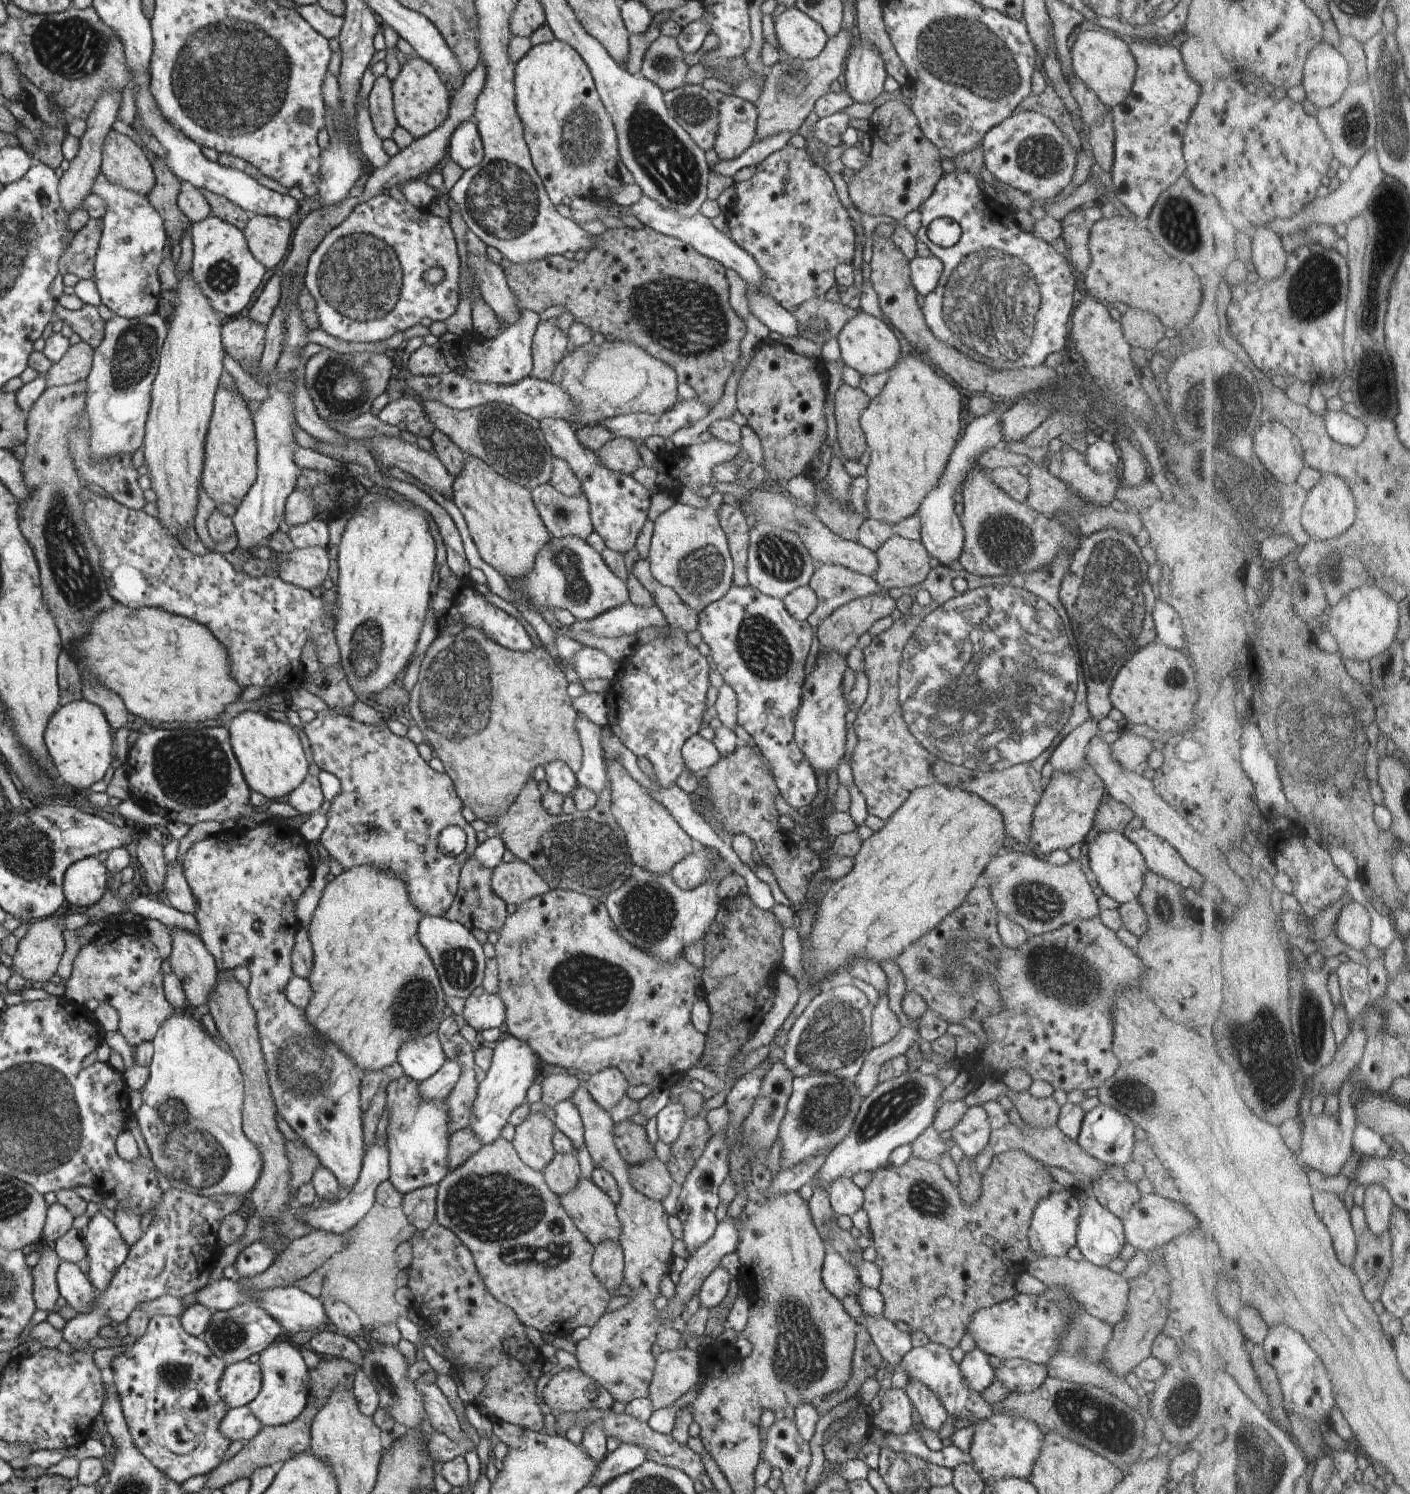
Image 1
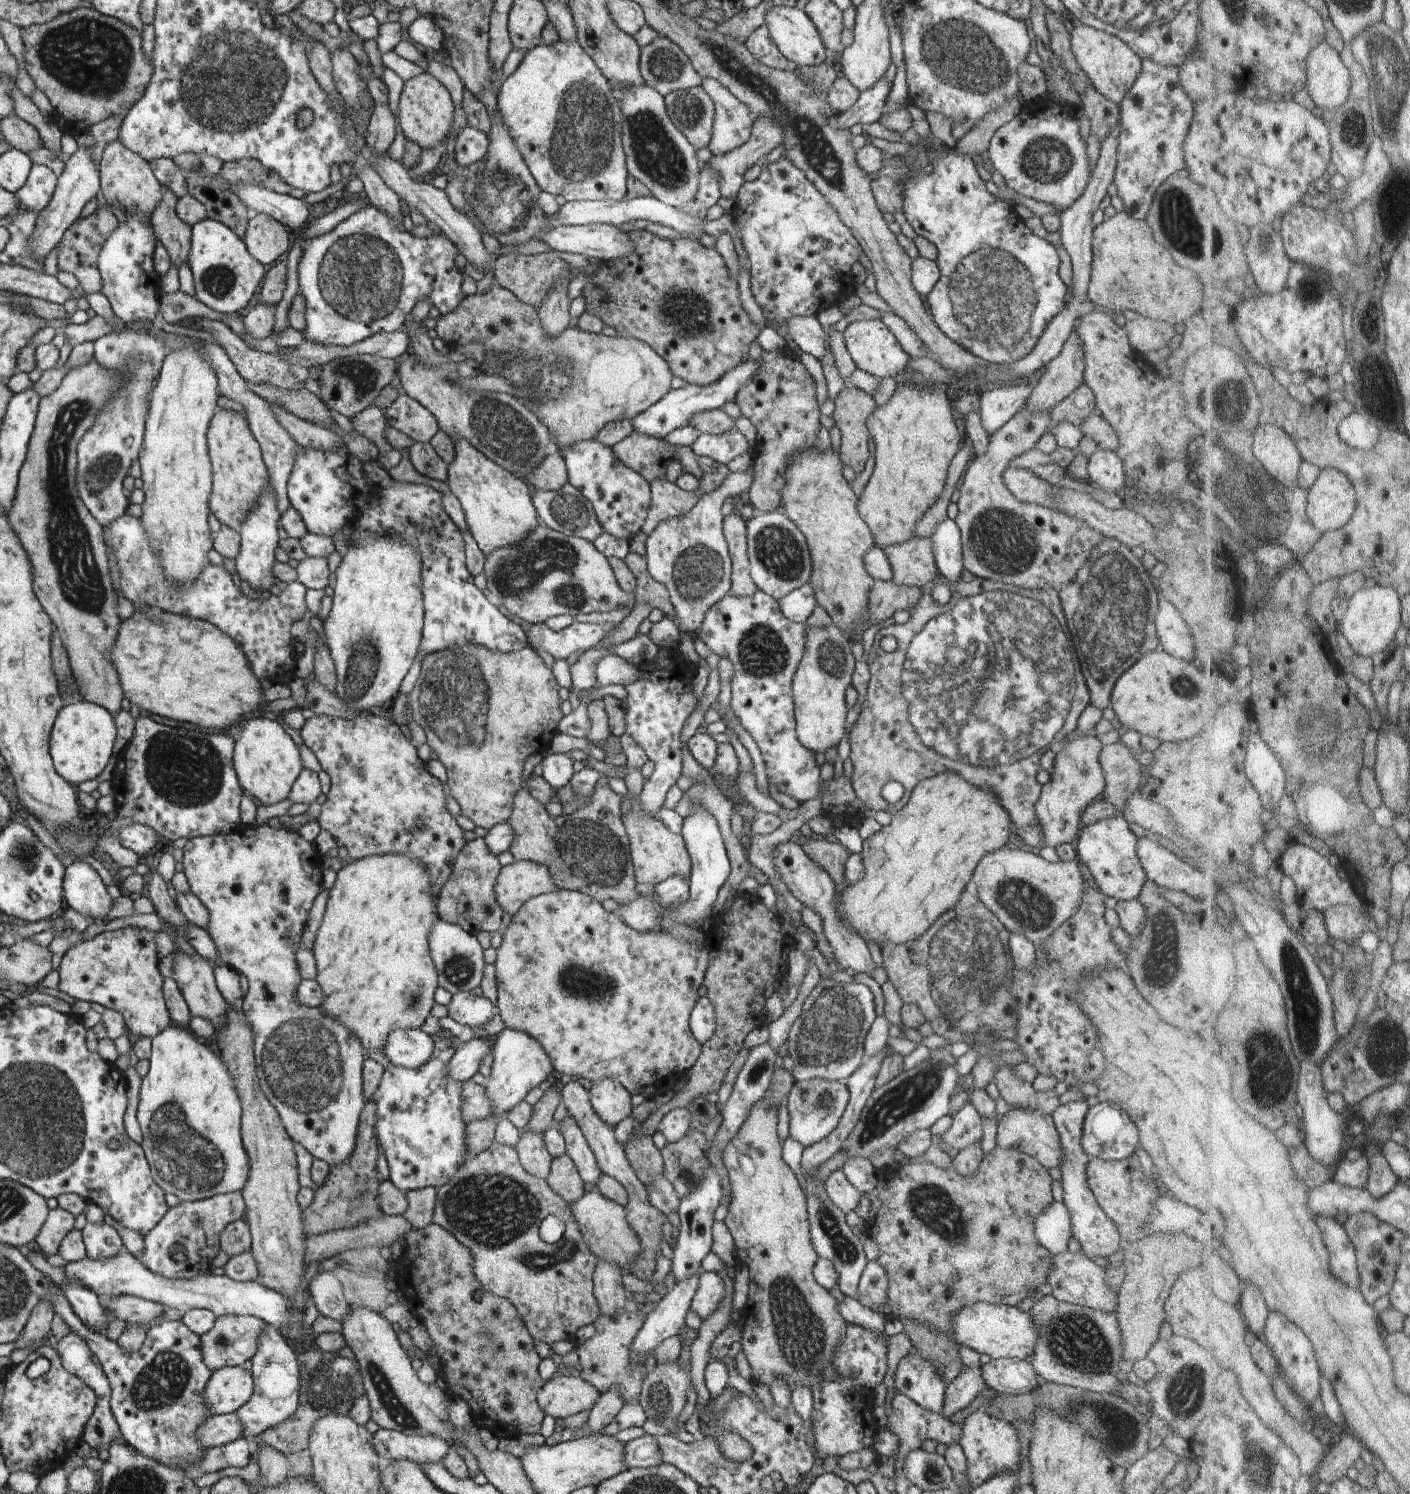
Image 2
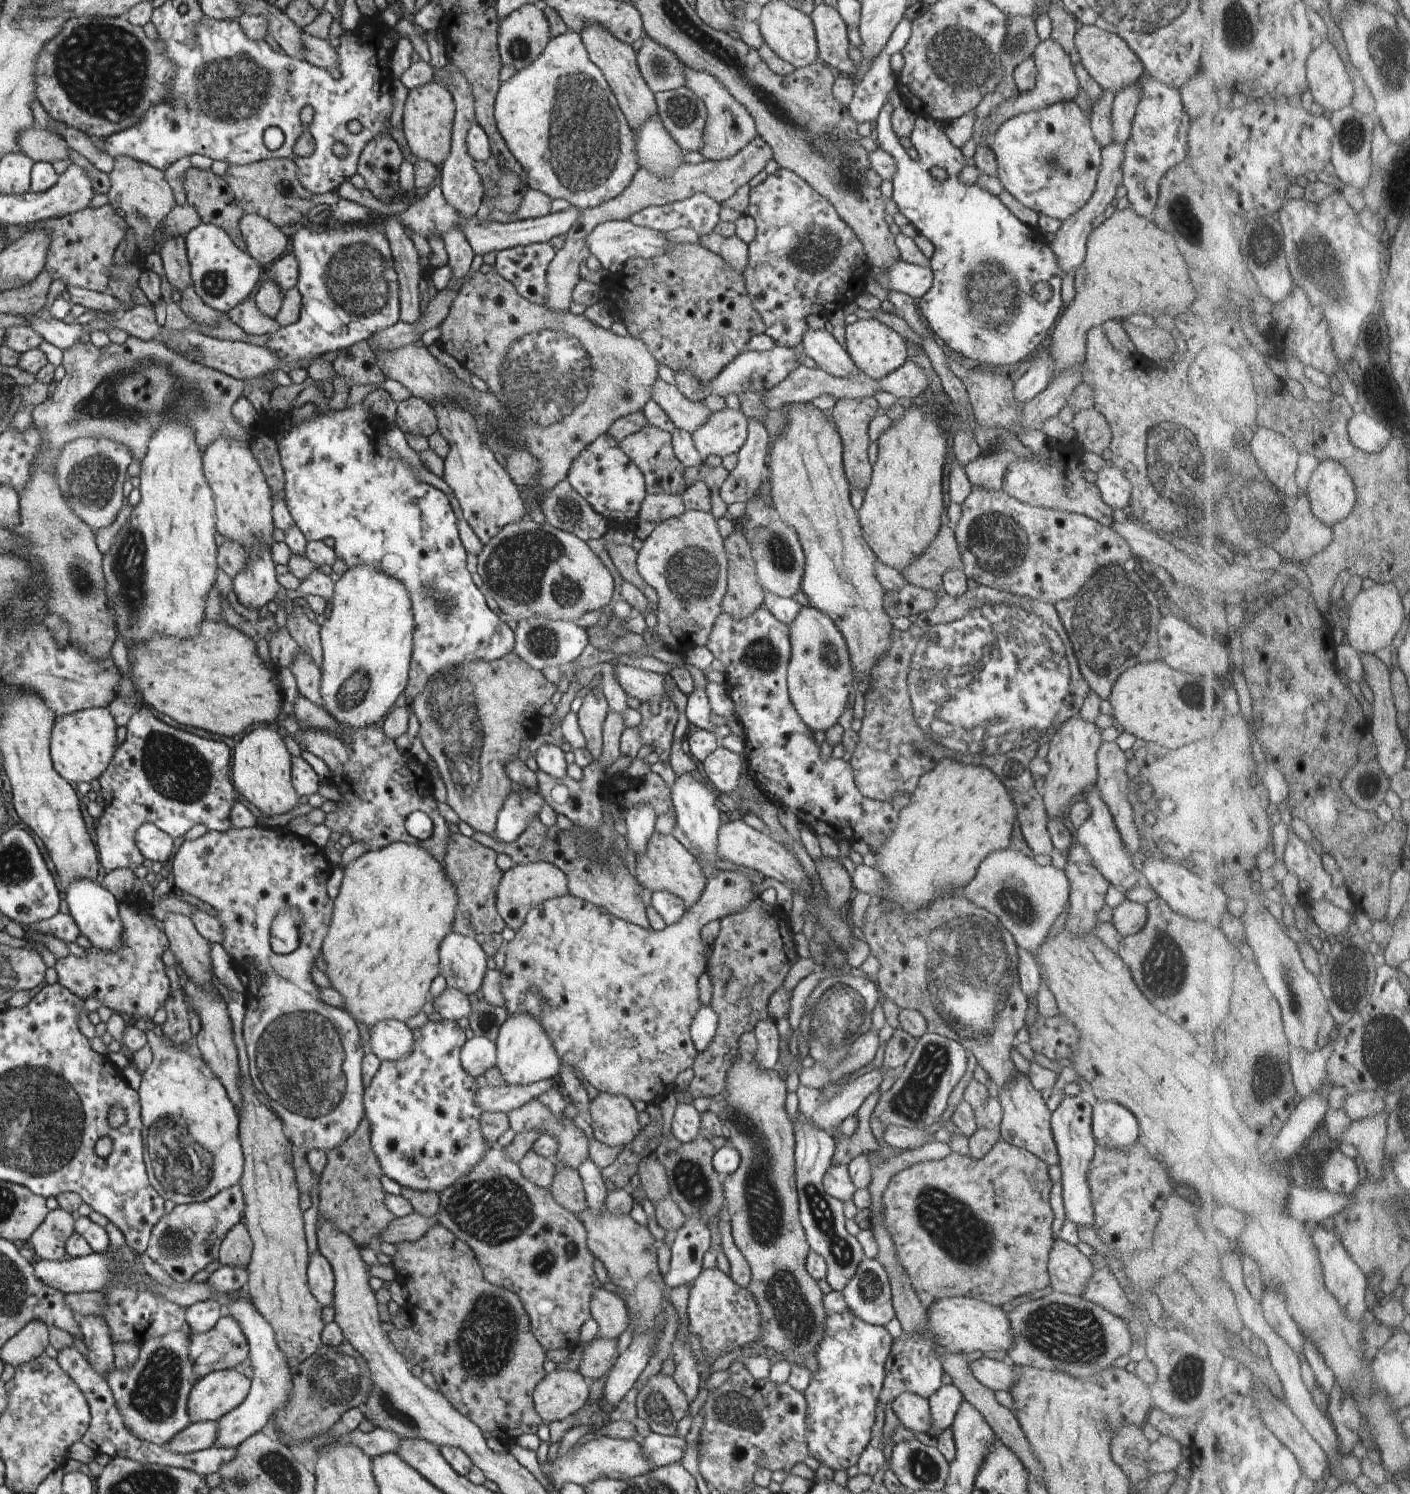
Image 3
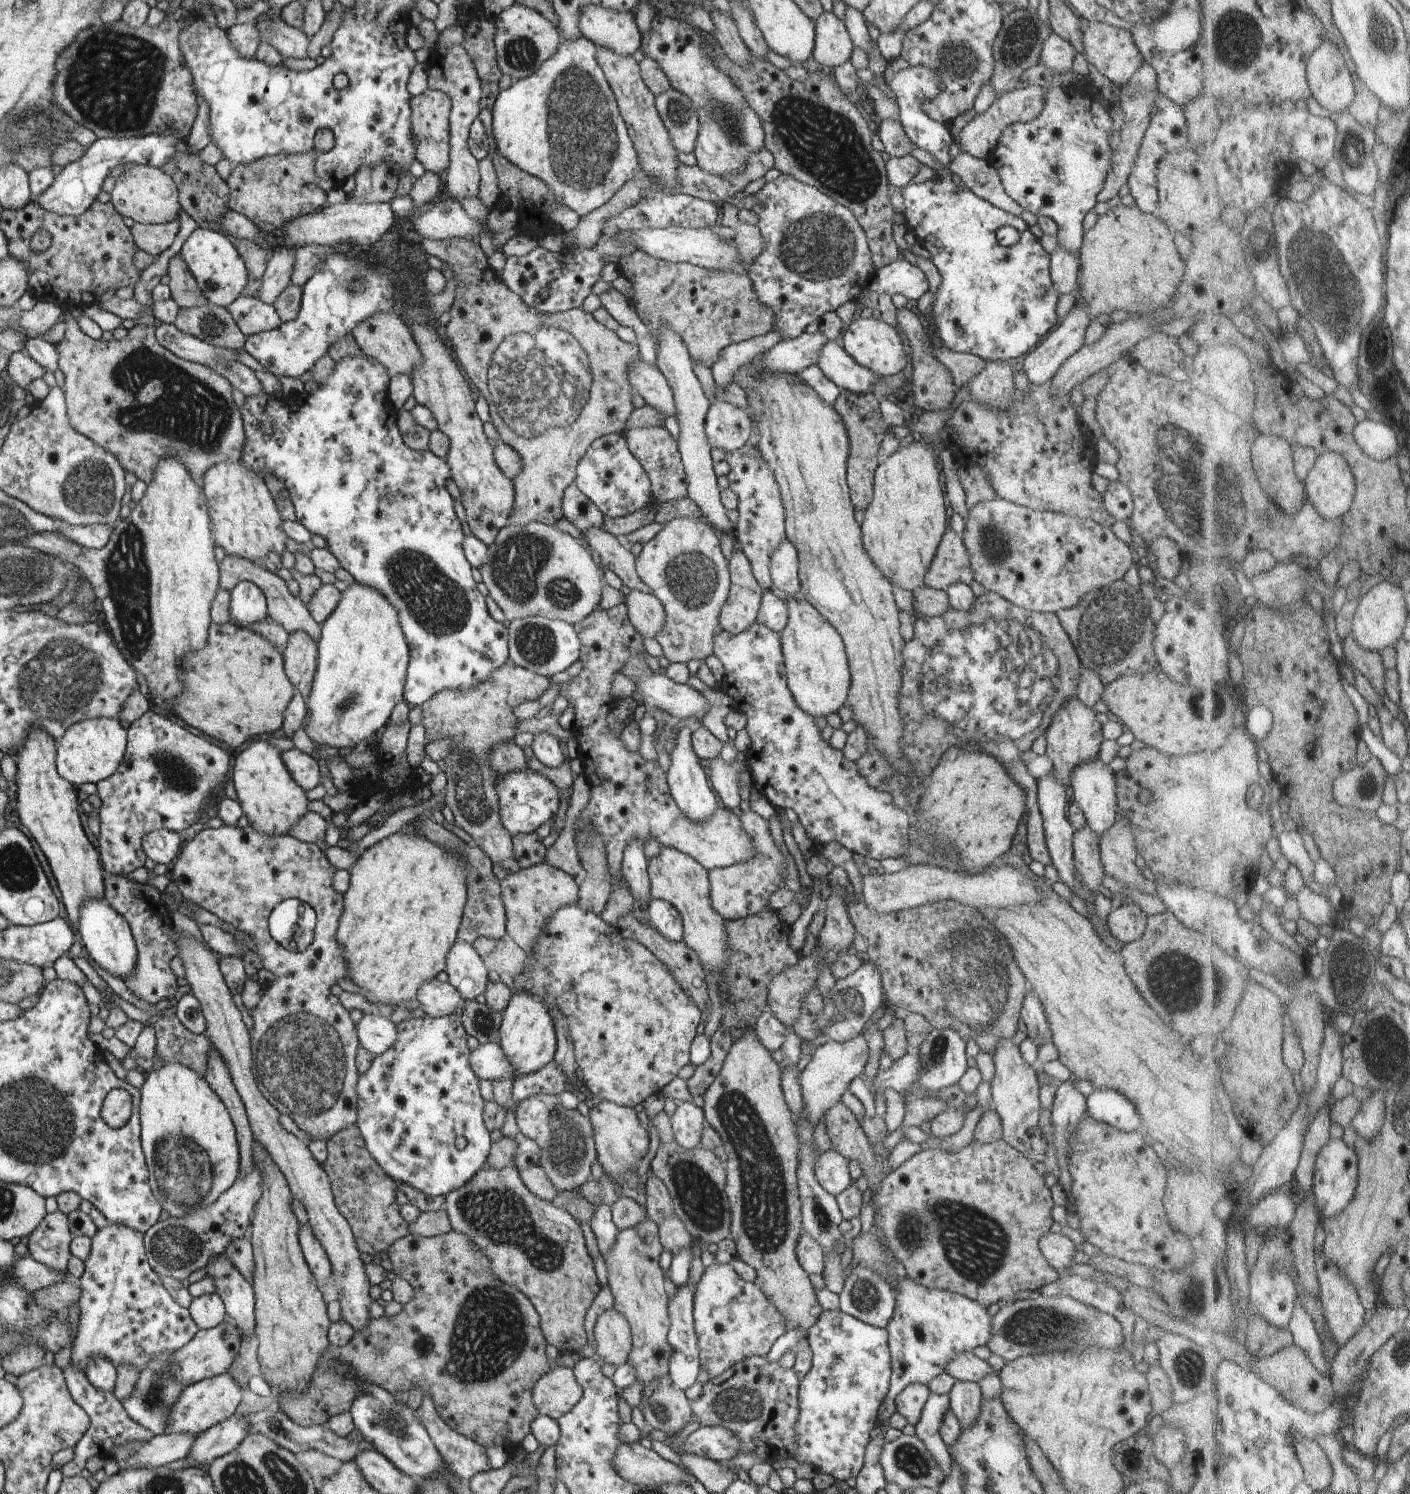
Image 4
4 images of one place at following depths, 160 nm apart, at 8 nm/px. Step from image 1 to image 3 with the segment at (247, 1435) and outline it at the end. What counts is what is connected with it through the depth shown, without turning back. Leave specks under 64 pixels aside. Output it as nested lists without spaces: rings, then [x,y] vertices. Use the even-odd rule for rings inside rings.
[[[217,1421],[188,1424],[161,1447],[176,1454],[190,1454],[214,1446]]]

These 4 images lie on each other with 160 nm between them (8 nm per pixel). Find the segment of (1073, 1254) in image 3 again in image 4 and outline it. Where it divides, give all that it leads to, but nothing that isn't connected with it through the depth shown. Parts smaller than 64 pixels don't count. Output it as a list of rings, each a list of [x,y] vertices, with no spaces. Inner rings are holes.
[[[1048,1232],[1040,1237],[1039,1249],[1048,1264],[1058,1271],[1060,1282],[1069,1276],[1067,1268],[1074,1265],[1072,1256],[1076,1250],[1070,1238],[1061,1233]]]

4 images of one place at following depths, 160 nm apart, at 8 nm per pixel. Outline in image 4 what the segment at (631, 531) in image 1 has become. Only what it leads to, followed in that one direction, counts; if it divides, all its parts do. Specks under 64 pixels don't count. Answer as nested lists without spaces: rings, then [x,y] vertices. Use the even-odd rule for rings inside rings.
[[[610,433],[594,440],[576,465],[574,484],[598,507],[604,517],[625,517],[653,502],[651,480],[640,461],[630,452],[625,433]]]

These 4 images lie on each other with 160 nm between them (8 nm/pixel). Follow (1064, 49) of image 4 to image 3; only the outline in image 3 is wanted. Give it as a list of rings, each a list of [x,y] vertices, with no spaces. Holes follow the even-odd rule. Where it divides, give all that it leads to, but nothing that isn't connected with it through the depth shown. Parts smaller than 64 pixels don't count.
[[[1048,38],[1044,42],[1039,42],[1035,49],[1034,61],[1038,68],[1038,76],[1036,78],[1036,86],[1030,92],[1024,92],[1018,96],[1006,99],[1004,103],[998,105],[993,113],[987,118],[987,130],[990,138],[994,137],[997,130],[1007,121],[1024,112],[1036,112],[1040,109],[1048,109],[1052,104],[1058,102],[1072,102],[1075,100],[1080,89],[1078,78],[1076,77],[1073,64],[1064,52],[1062,46],[1055,42],[1054,39]]]

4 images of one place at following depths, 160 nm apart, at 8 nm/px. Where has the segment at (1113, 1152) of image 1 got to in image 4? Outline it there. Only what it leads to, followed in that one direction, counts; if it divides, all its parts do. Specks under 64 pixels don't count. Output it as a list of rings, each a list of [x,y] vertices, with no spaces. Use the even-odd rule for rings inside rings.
[[[1096,1089],[1087,1097],[1087,1112],[1097,1121],[1107,1122],[1124,1132],[1142,1129],[1135,1104],[1114,1089]]]

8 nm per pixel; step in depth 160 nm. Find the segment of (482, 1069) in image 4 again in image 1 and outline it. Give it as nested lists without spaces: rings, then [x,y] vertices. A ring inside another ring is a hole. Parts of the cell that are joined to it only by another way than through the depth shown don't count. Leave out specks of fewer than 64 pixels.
[[[447,1059],[430,1077],[418,1083],[423,1099],[446,1099],[458,1082],[462,1072],[461,1064],[454,1059]]]

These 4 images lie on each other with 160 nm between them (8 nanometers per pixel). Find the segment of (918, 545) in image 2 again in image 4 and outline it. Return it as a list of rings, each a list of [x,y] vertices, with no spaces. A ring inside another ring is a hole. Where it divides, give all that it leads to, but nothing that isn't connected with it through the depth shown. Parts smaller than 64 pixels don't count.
[[[946,529],[931,568],[926,573],[926,586],[946,591],[951,584],[969,585],[972,580],[974,577],[970,553],[961,534],[953,529]]]

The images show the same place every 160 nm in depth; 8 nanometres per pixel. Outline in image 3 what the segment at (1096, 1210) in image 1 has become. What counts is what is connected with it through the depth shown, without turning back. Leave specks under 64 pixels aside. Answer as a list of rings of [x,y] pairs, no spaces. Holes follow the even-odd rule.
[[[1079,1094],[1077,1096],[1063,1095],[1060,1106],[1051,1112],[1051,1126],[1054,1141],[1059,1155],[1059,1165],[1062,1169],[1062,1188],[1065,1208],[1065,1218],[1075,1225],[1092,1226],[1094,1211],[1092,1206],[1092,1196],[1088,1185],[1091,1162],[1095,1157],[1095,1138],[1092,1130],[1093,1109]]]

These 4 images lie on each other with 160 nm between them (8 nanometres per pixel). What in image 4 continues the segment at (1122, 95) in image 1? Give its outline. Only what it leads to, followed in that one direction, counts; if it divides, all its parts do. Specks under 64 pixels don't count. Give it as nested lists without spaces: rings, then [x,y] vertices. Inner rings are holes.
[[[1090,21],[1083,34],[1083,54],[1087,61],[1095,66],[1108,80],[1120,88],[1127,85],[1134,73],[1145,62],[1138,50],[1132,33],[1128,29],[1106,24],[1104,21]]]

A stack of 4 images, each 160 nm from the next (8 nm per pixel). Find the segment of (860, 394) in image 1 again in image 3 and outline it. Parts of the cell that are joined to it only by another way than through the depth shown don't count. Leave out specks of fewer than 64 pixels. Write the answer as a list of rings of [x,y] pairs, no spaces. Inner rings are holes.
[[[842,396],[838,398],[832,409],[832,419],[843,442],[843,467],[847,481],[854,488],[861,490],[862,494],[869,487],[871,472],[873,471],[873,466],[868,461],[868,446],[871,444],[868,438],[868,426],[870,426],[872,419],[879,413],[881,413],[881,410],[879,402],[875,397],[857,398],[854,396],[846,398]]]

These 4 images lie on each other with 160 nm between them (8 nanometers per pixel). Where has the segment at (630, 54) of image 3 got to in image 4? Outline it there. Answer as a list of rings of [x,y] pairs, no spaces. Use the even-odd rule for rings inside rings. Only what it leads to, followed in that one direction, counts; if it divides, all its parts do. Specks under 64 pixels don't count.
[[[597,47],[595,57],[617,100],[620,114],[638,155],[639,168],[661,185],[662,192],[680,194],[678,169],[681,162],[677,157],[679,151],[672,144],[669,132],[655,107],[655,94],[650,92],[642,80],[639,64],[632,55],[619,55],[604,47]]]

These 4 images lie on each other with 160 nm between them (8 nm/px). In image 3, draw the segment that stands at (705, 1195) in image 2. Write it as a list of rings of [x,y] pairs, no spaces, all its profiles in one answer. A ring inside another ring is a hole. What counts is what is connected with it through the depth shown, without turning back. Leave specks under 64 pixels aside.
[[[686,1217],[667,1251],[671,1255],[670,1269],[664,1277],[666,1287],[672,1288],[692,1282],[702,1272],[702,1258],[710,1248],[710,1229],[698,1217]]]

